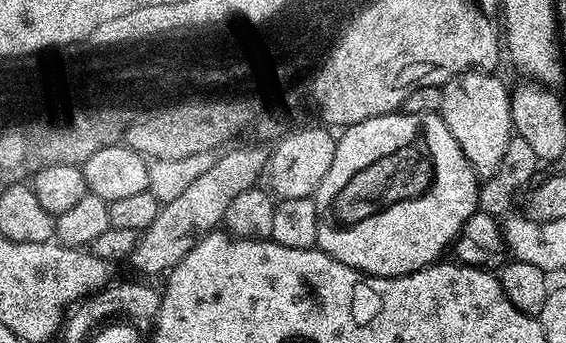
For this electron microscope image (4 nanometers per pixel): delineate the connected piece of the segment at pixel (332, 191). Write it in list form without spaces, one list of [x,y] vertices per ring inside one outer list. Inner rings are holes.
[[[391,113],[360,121],[337,136],[336,157],[312,198],[316,205],[317,250],[366,275],[400,277],[430,267],[447,254],[464,221],[478,210],[480,180],[441,114]],[[422,131],[426,143],[410,143]]]

